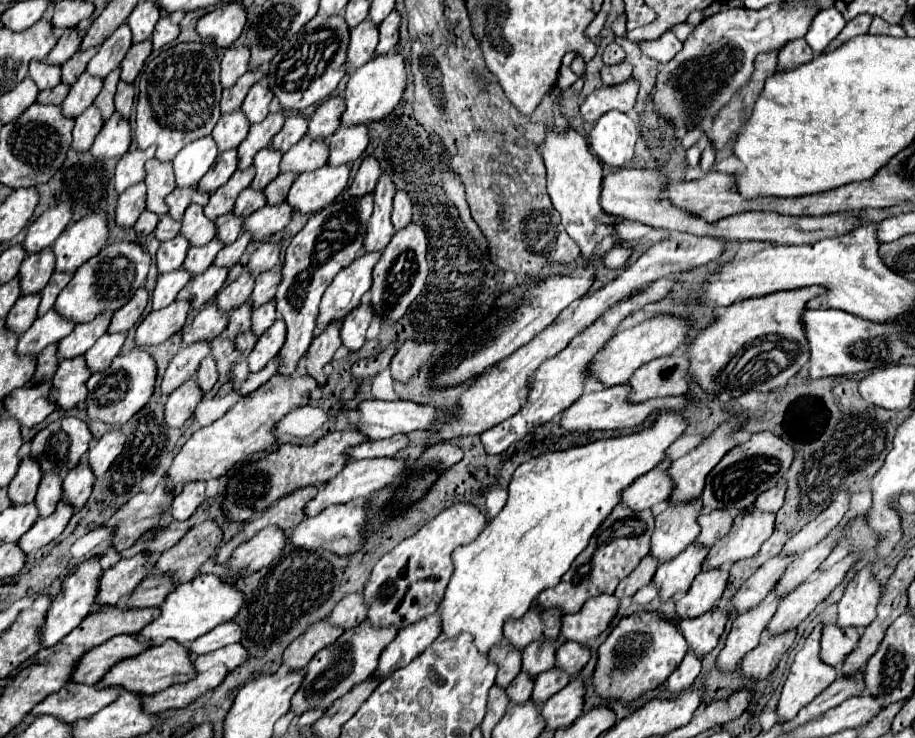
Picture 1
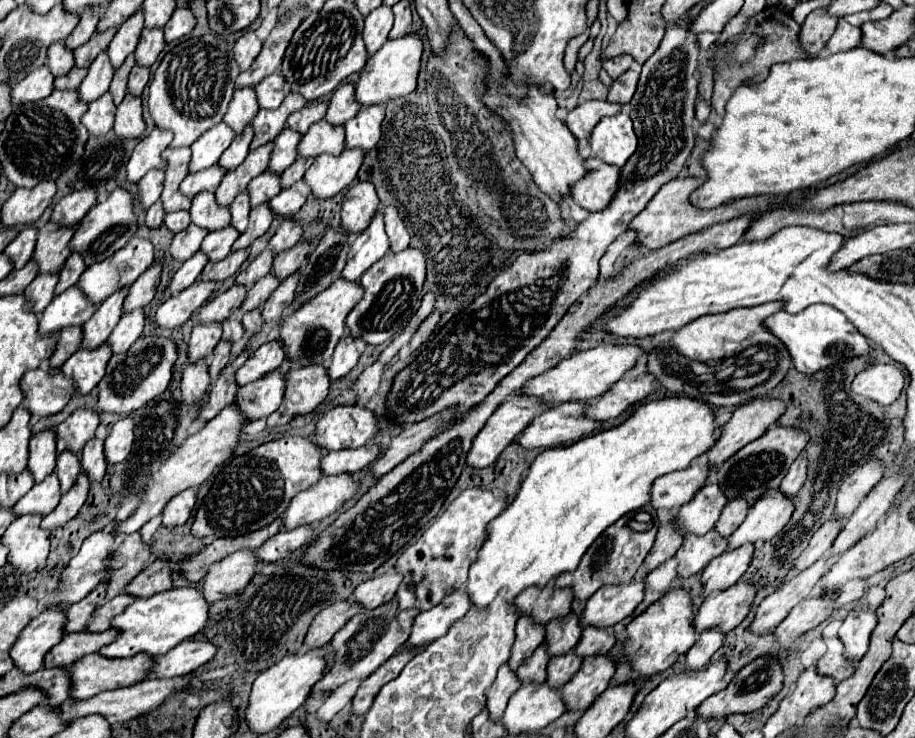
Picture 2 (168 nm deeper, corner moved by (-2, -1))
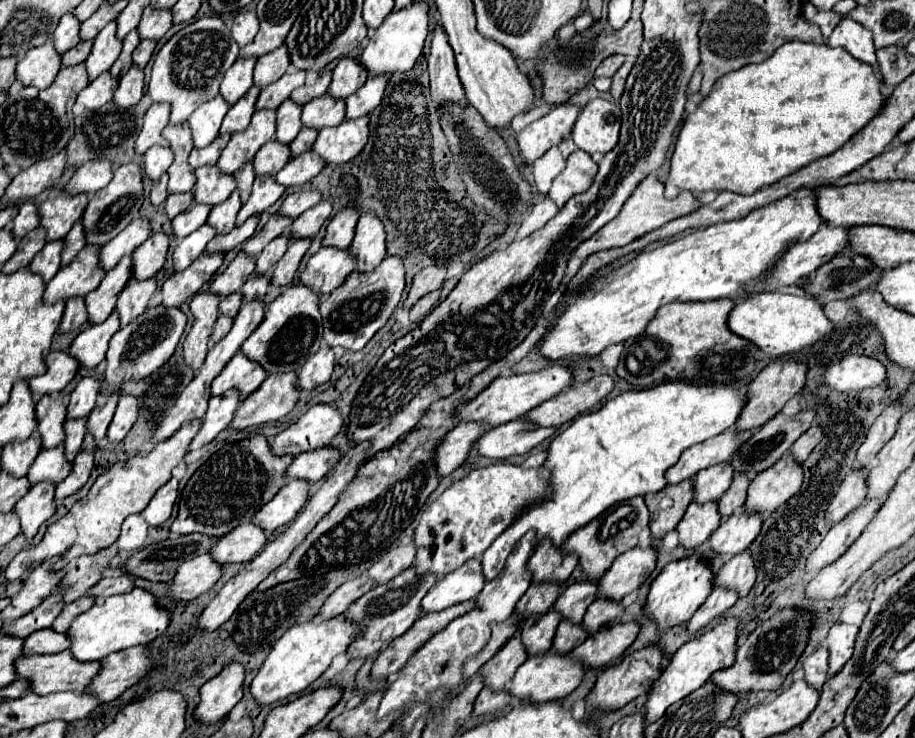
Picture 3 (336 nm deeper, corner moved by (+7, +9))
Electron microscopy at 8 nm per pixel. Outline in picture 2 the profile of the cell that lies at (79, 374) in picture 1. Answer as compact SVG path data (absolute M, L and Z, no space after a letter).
M104 343L94 351L78 349L62 365L62 373L76 381L76 387L80 393L90 393L106 373L106 363L110 361L110 357L112 357L112 351L108 343Z

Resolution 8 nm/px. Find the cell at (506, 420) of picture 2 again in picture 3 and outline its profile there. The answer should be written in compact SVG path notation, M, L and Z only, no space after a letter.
M465 421L451 429L445 441L441 441L441 445L437 447L437 471L441 473L441 477L461 467L469 457L477 437L481 437L487 431L489 427L477 421Z

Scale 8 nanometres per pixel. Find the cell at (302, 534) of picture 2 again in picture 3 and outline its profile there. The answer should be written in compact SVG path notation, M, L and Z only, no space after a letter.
M245 523L221 537L211 555L219 563L247 563L269 543L269 533L255 523Z

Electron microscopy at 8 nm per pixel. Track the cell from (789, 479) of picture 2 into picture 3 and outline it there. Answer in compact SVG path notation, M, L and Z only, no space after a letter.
M813 425L809 431L805 431L789 449L789 455L797 461L797 463L803 463L807 459L807 455L813 451L813 447L819 443L819 439L823 437L823 431Z

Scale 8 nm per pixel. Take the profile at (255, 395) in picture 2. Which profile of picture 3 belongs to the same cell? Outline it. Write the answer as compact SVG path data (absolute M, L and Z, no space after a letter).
M229 389L227 393L223 395L217 395L217 397L211 397L209 399L209 409L207 409L207 415L203 417L203 427L201 431L195 435L189 451L195 451L203 445L207 445L209 441L213 441L223 429L229 427L229 423L233 421L233 415L235 411L239 409L239 405L243 403L241 399L241 393L237 389Z

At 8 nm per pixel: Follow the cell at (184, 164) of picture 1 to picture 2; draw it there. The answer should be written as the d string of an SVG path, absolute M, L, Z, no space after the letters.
M218 123L218 127L212 127L200 139L192 143L192 161L190 161L190 173L202 171L214 163L218 163L220 155L226 151L226 147L234 139L234 131L226 123Z

